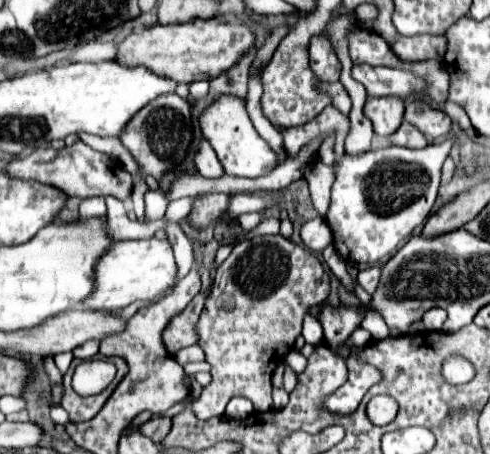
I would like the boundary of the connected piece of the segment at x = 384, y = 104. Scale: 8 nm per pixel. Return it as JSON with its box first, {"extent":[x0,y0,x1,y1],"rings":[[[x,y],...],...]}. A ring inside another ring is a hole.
{"extent":[365,98,405,136],"rings":[[[369,98],[365,104],[365,116],[373,122],[373,130],[379,136],[393,134],[403,122],[405,104],[401,98]]]}

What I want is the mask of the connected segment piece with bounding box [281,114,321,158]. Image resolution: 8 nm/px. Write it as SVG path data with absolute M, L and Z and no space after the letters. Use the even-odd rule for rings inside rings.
M321 114L317 118L313 118L311 122L303 124L303 126L283 128L281 134L283 134L283 140L285 140L287 156L295 158L311 140L315 140L315 136L321 134Z

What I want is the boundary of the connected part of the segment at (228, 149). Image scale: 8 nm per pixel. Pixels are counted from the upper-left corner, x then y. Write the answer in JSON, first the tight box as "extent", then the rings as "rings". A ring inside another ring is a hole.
{"extent":[199,94,277,178],"rings":[[[221,94],[215,102],[211,102],[199,116],[201,132],[207,142],[213,146],[225,174],[241,176],[241,178],[259,178],[271,172],[277,166],[277,156],[269,148],[269,144],[257,134],[253,128],[249,114],[245,110],[245,100],[231,94]]]}

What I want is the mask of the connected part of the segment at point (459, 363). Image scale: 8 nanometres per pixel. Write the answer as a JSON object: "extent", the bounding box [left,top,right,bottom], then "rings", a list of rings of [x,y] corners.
{"extent":[443,356,473,384],"rings":[[[453,356],[443,364],[443,374],[449,384],[465,384],[473,378],[473,366],[461,356]]]}

